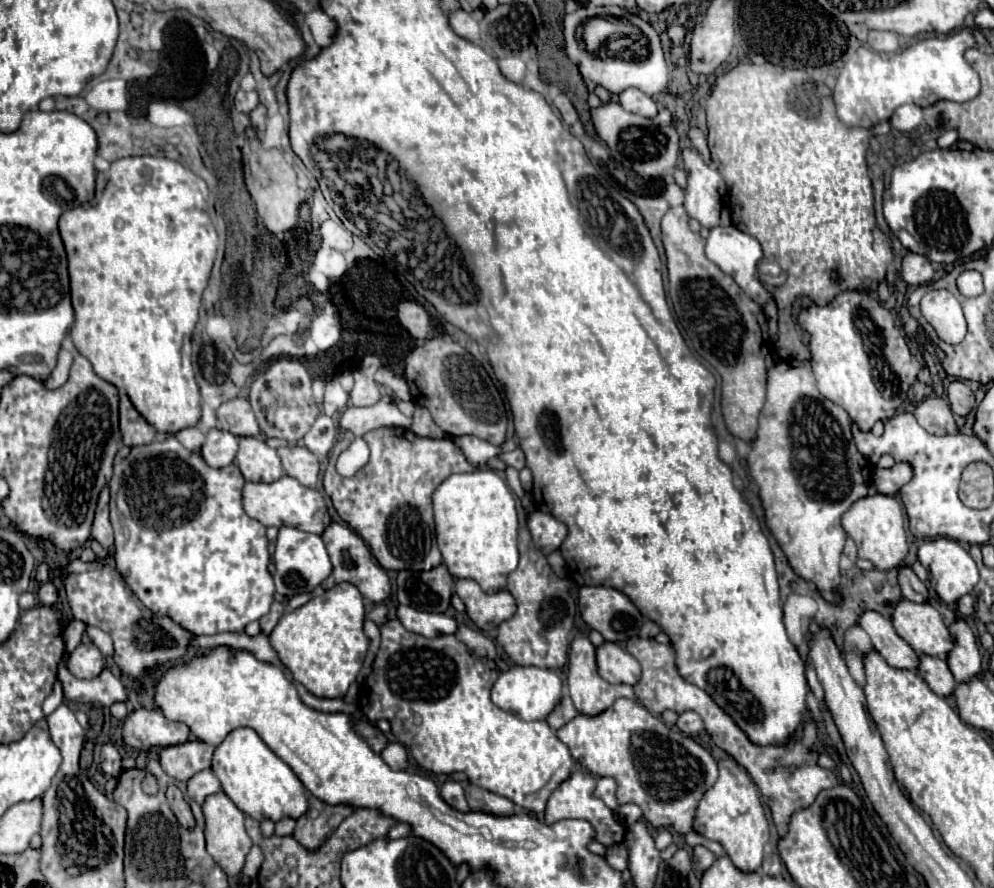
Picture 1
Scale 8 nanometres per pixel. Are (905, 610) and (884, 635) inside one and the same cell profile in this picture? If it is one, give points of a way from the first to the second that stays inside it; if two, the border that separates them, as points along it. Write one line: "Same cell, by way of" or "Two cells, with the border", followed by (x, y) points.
Two cells, with the border (891, 618), (896, 633), (916, 653), (920, 654)

